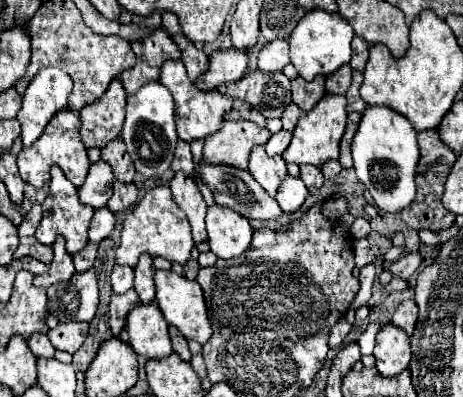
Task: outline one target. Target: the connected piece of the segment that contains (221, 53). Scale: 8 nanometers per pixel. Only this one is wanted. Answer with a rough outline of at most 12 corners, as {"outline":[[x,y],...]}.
{"outline":[[228,48],[210,54],[202,74],[214,90],[246,74],[248,54]]}

